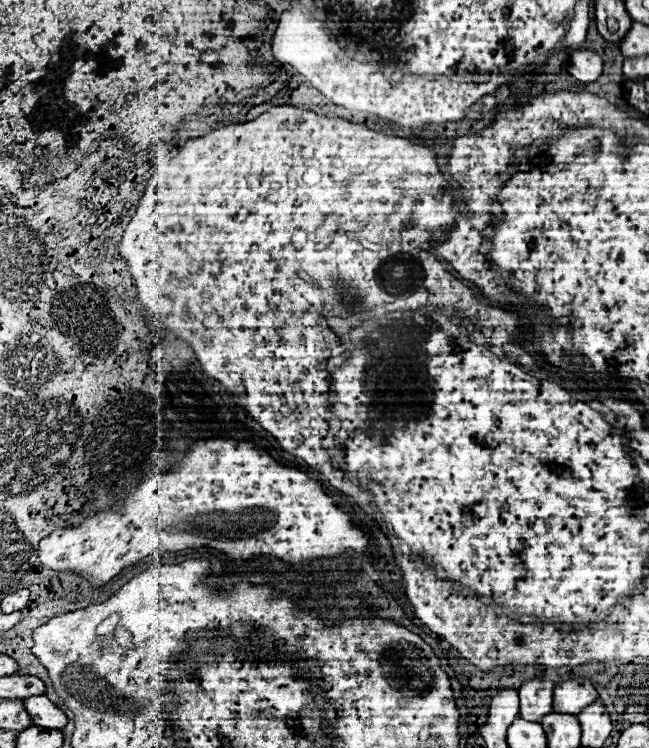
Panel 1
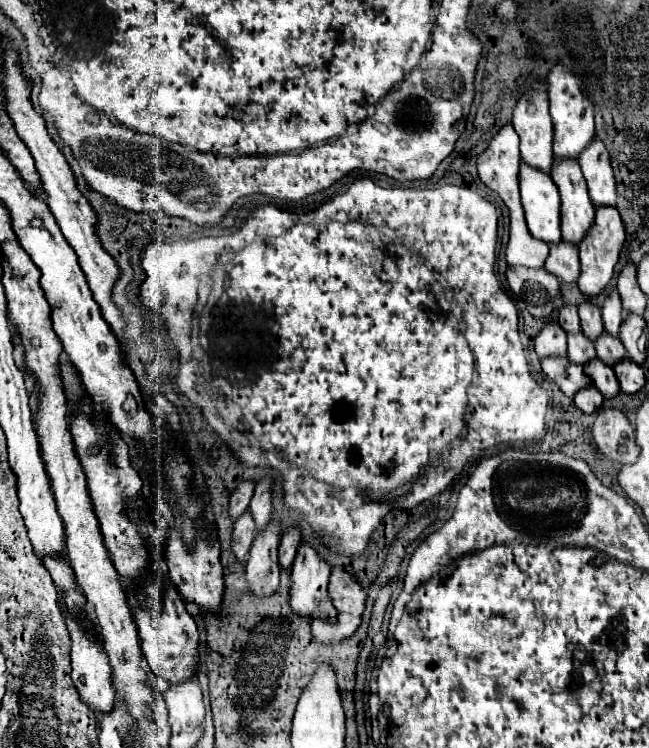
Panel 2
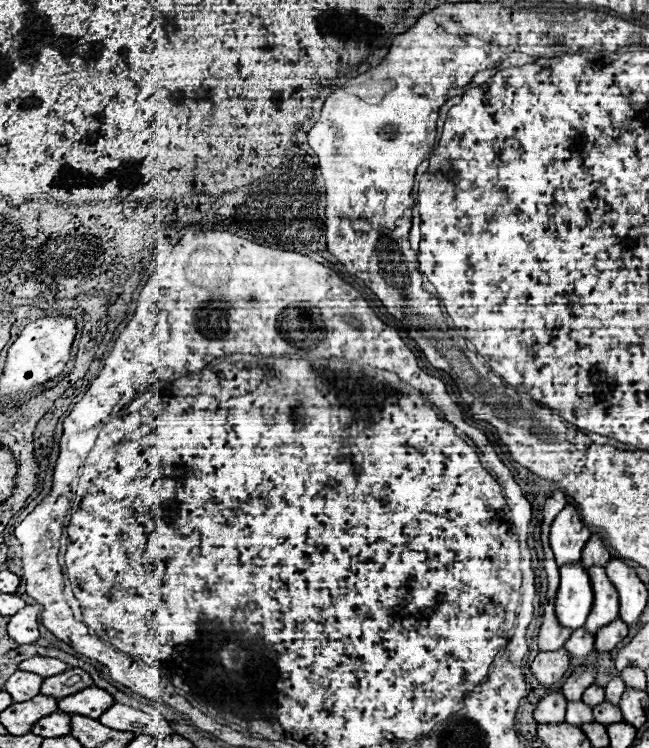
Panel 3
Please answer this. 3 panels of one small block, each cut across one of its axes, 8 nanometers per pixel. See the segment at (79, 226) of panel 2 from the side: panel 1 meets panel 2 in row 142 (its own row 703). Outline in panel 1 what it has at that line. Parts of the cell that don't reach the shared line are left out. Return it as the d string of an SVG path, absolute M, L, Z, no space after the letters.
M30 696L24 700L24 706L36 726L62 730L68 724L66 714L48 696Z

